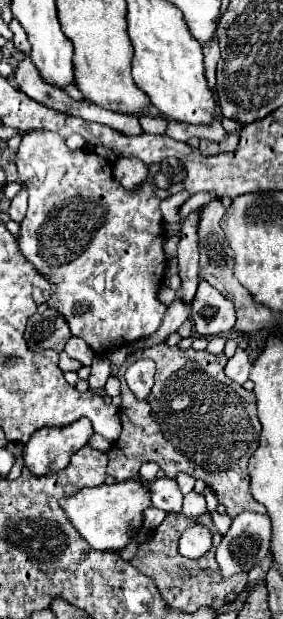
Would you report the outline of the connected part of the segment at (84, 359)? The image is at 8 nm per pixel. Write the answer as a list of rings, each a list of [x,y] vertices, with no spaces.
[[[71,336],[69,342],[65,344],[65,352],[67,352],[71,358],[79,360],[83,366],[91,366],[93,356],[95,356],[95,354],[91,352],[91,348],[87,348],[87,344],[85,344],[81,338],[75,338],[75,336]]]

